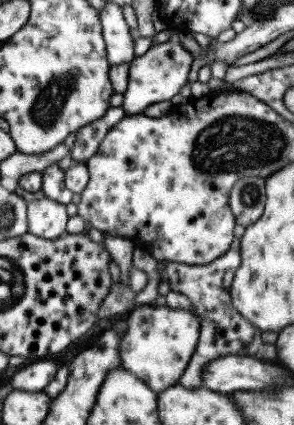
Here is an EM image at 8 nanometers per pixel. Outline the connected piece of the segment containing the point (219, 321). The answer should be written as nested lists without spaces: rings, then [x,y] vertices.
[[[233,238],[224,255],[206,265],[191,266],[168,260],[157,260],[156,273],[158,273],[159,281],[166,281],[170,291],[186,295],[186,299],[190,301],[190,305],[199,319],[198,343],[177,381],[184,388],[202,387],[202,366],[206,366],[206,362],[224,354],[252,356],[254,359],[266,361],[266,363],[276,361],[275,344],[264,343],[260,338],[262,331],[248,323],[232,305],[229,289],[239,263],[238,238]]]

